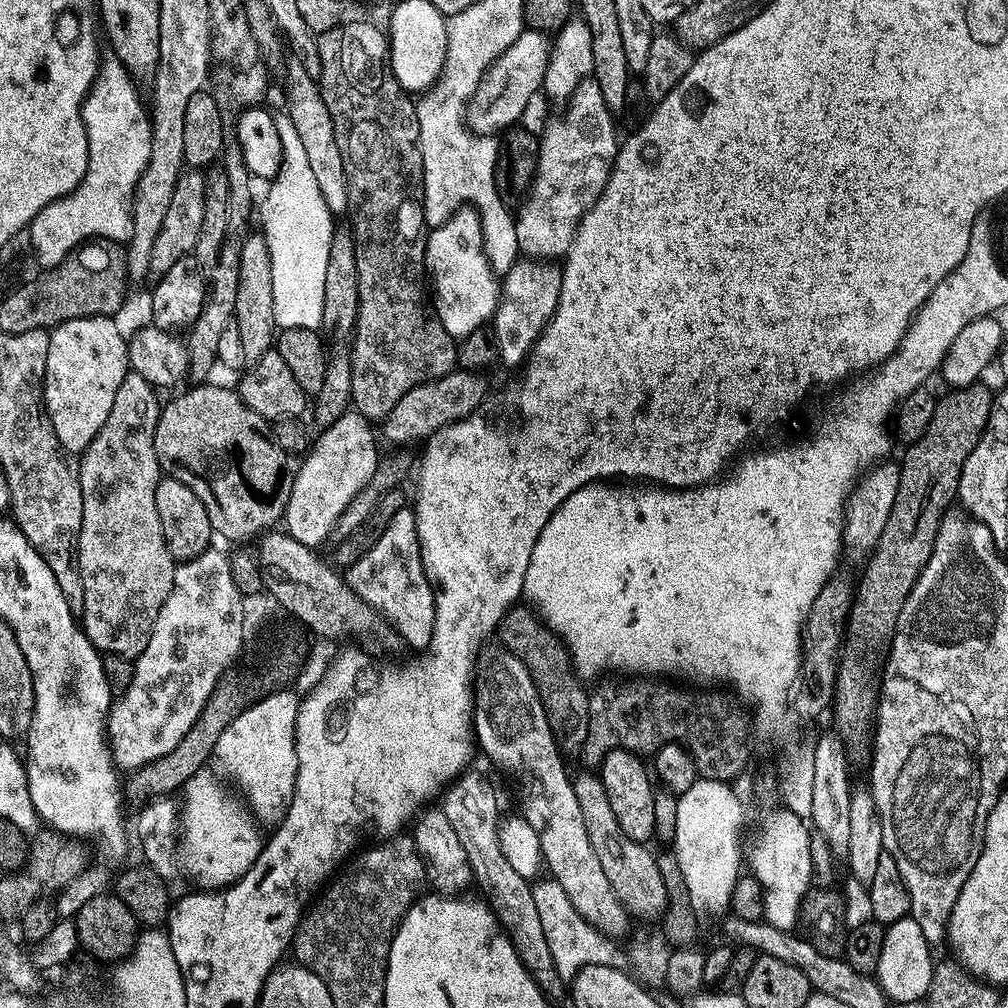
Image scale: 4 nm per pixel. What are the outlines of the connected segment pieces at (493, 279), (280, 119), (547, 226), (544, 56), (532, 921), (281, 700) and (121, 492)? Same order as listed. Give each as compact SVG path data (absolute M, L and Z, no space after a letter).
M461 210L453 213L444 224L433 227L424 240L424 262L430 277L430 288L436 291L434 311L442 326L454 338L470 334L470 330L485 327L495 317L498 303L498 276L488 264L485 252L485 240L477 213Z
M280 110L274 116L274 127L282 149L282 159L278 171L271 181L264 201L258 204L259 231L264 237L270 262L272 263L272 293L274 294L274 319L277 329L321 327L322 290L326 290L326 258L330 258L330 242L334 231L332 212L328 209L325 189L318 186L318 178L314 178L314 170L310 170L310 158L306 158L306 149L302 147L302 137L294 130L294 122L290 122L287 111Z
M591 78L581 81L572 95L567 97L565 104L568 105L565 106L564 113L557 120L550 121L544 128L544 136L542 132L539 137L536 177L519 205L520 213L516 212L514 216L517 246L521 253L530 258L560 258L567 253L580 219L602 194L608 173L612 170L612 162L616 159L618 139L616 140L616 128L612 125L614 116L608 111L602 90L598 90L596 81Z
M523 29L516 41L484 71L465 103L463 118L468 130L478 136L493 137L515 125L534 94L543 87L549 51L550 44L543 33Z
M465 771L443 793L445 796L442 810L446 818L450 818L450 826L454 826L454 834L458 834L458 842L462 842L462 850L466 850L475 887L477 889L480 887L484 891L483 899L499 920L522 966L531 972L532 981L540 987L549 1001L556 1002L560 991L563 988L565 991L566 984L565 981L564 984L560 981L563 980L561 973L556 970L556 963L550 954L550 946L546 946L542 918L538 918L538 908L534 906L532 884L528 878L518 874L502 854L497 828L498 817L496 818L496 792L486 777L472 771Z
M281 690L261 695L255 702L249 704L246 710L237 714L230 723L225 724L219 736L214 740L217 758L225 760L232 767L233 774L240 779L241 786L248 794L249 801L247 800L247 803L250 805L251 811L261 821L263 821L262 819L272 820L271 822L279 821L288 807L289 800L292 799L292 791L296 785L296 775L298 774L298 762L296 761L297 707L298 696L295 696L292 690Z
M129 371L128 376L122 378L122 386L118 386L118 394L114 394L114 406L110 406L110 414L106 418L106 422L102 422L102 430L98 430L98 434L78 460L80 485L82 486L82 526L80 527L80 537L76 543L76 568L80 572L80 581L82 582L82 602L84 603L82 631L88 635L88 641L95 646L97 652L122 654L122 658L131 661L135 661L136 657L142 654L142 650L146 650L146 642L150 638L154 618L158 618L158 610L162 610L162 602L166 602L166 598L170 594L176 569L176 564L166 550L166 542L162 538L162 522L158 522L158 506L154 506L156 484L162 479L162 469L154 450L154 430L158 426L162 407L162 400L156 396L159 396L157 389L153 388L150 382L146 382L146 378L142 378L142 374Z

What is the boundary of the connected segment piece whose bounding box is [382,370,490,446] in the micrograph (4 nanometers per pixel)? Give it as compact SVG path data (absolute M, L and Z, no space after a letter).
M453 370L437 380L427 380L425 384L420 384L414 390L410 390L410 394L402 394L402 402L398 402L398 406L394 406L392 413L383 421L382 427L385 434L396 443L393 445L406 446L410 440L427 441L428 437L433 436L440 428L466 419L483 405L489 395L488 380L484 376L486 376L485 373L480 370Z

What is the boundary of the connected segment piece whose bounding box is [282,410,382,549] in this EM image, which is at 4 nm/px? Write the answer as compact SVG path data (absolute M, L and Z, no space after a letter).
M349 410L341 414L333 424L327 425L322 436L314 440L310 451L303 457L304 465L295 469L288 505L284 507L283 527L289 536L315 549L332 533L336 520L350 506L350 502L370 482L382 452L376 449L376 436L372 433L373 421L363 414Z

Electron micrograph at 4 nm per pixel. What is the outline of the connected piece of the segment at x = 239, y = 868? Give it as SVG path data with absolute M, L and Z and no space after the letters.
M199 775L189 778L183 793L184 804L182 800L178 812L180 864L197 889L223 890L252 868L262 847L262 836L260 840L257 821L243 803L240 805L230 793L224 792L222 785L200 779Z

